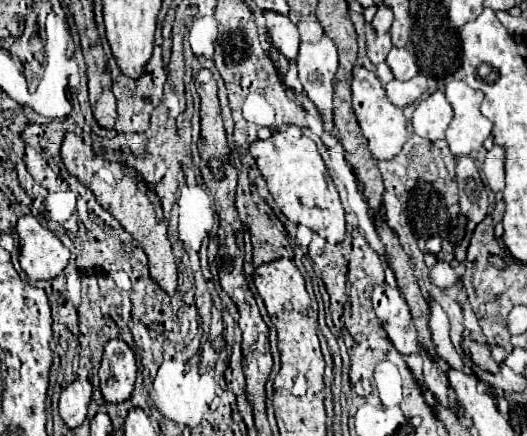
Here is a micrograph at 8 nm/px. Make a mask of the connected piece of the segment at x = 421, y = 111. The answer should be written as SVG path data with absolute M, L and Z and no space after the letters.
M434 92L428 98L420 100L412 116L412 128L418 136L428 140L442 140L448 124L452 122L454 112L444 92Z

